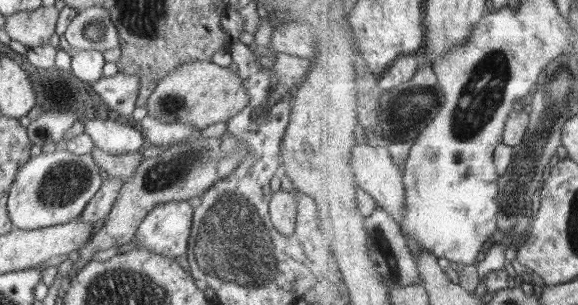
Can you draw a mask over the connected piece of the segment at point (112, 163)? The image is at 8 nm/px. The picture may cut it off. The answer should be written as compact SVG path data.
M97 146L92 150L91 156L98 166L102 167L109 176L117 177L122 181L126 181L132 176L143 160L142 151L112 154L98 149Z

